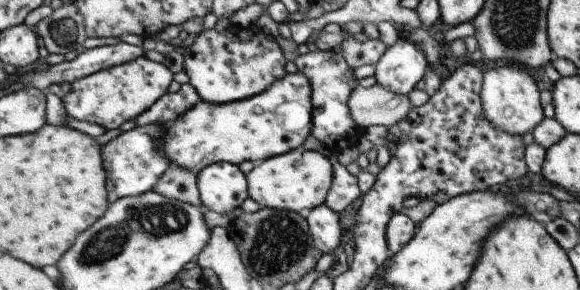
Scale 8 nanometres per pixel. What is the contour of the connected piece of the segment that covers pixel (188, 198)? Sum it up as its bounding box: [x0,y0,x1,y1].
[151,164,201,207]

